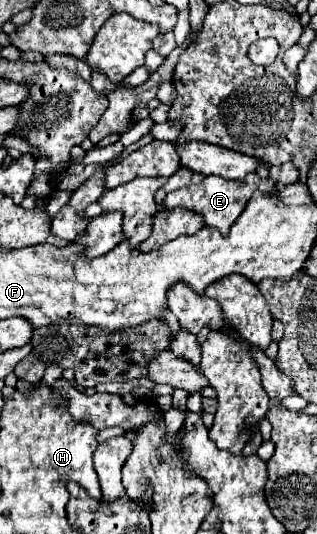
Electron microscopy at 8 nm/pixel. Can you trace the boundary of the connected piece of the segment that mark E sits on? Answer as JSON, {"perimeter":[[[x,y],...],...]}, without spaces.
{"perimeter":[[[250,173],[245,179],[237,179],[237,181],[227,181],[227,179],[217,177],[217,175],[209,175],[199,185],[191,185],[189,189],[183,187],[183,189],[177,189],[177,191],[169,193],[167,199],[165,199],[165,205],[179,205],[179,207],[185,207],[185,209],[191,209],[191,211],[199,213],[203,217],[205,225],[219,229],[221,235],[225,237],[229,233],[229,227],[235,223],[235,219],[245,209],[247,201],[258,189],[258,183],[260,182],[260,177],[255,173]]]}

